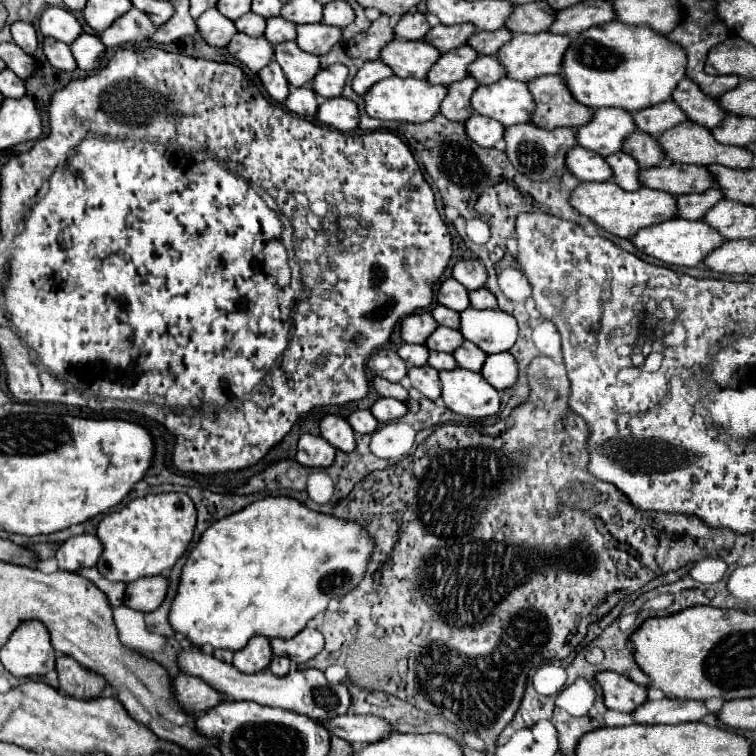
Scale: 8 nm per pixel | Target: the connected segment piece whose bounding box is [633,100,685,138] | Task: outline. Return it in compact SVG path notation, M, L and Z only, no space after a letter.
M669 100L663 104L657 104L655 108L645 108L643 112L635 112L633 120L635 120L637 130L647 132L653 138L657 138L661 132L685 122L683 112L679 112L679 108L675 108L675 104L671 104Z

